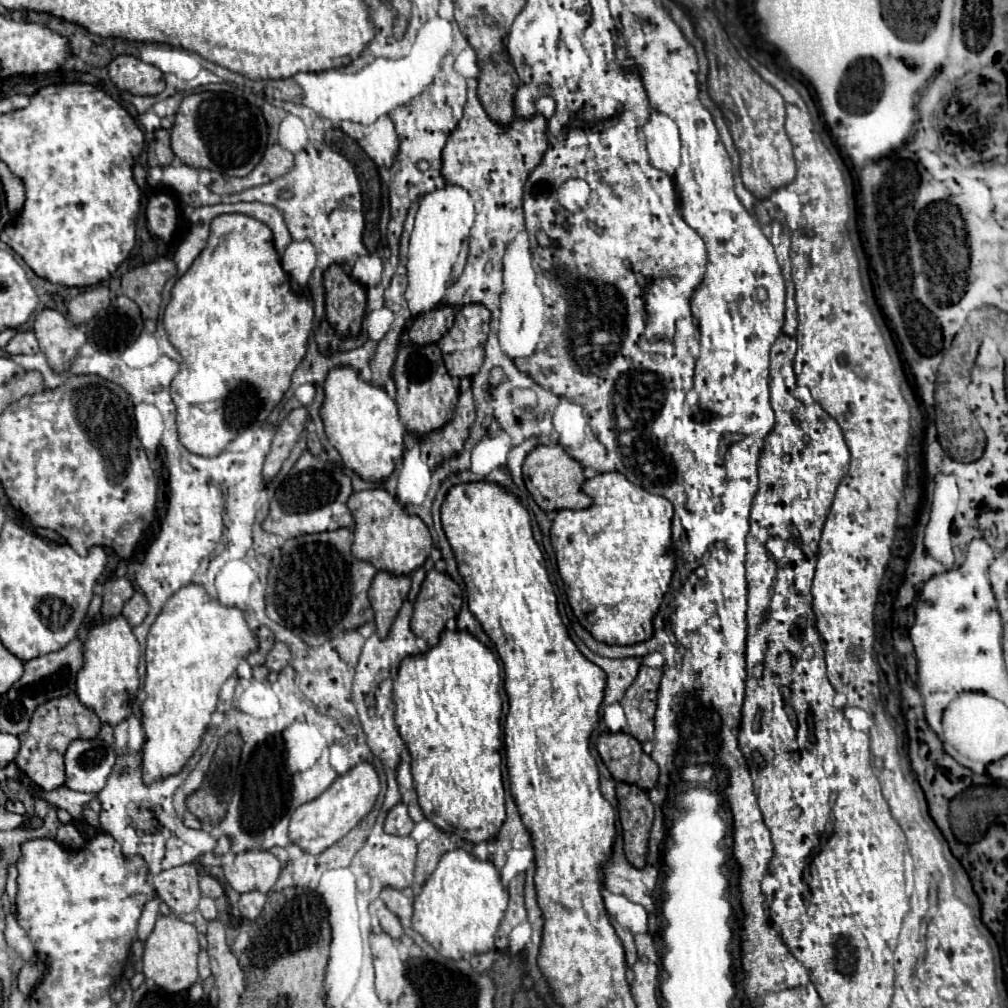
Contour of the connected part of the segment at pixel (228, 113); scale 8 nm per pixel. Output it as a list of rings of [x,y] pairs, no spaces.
[[[193,93],[187,95],[175,115],[171,129],[171,149],[189,167],[203,167],[229,177],[245,177],[261,161],[267,147],[267,125],[261,111],[243,97],[231,93]]]

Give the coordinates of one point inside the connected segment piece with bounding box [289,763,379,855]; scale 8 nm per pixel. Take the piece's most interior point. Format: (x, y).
(320, 823)

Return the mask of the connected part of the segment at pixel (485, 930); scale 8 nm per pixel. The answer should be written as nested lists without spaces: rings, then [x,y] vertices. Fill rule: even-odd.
[[[455,849],[441,857],[437,869],[415,897],[411,927],[447,959],[457,961],[465,955],[487,953],[493,949],[495,931],[505,915],[507,895],[491,861],[477,861],[467,851]]]

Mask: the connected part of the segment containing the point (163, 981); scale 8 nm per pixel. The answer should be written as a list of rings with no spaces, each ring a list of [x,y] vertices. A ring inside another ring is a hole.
[[[159,915],[155,929],[145,941],[145,953],[143,953],[143,973],[147,979],[153,979],[159,987],[171,993],[179,993],[189,989],[193,983],[197,983],[197,955],[199,955],[199,943],[197,943],[197,929],[195,925],[175,919],[171,915]]]

